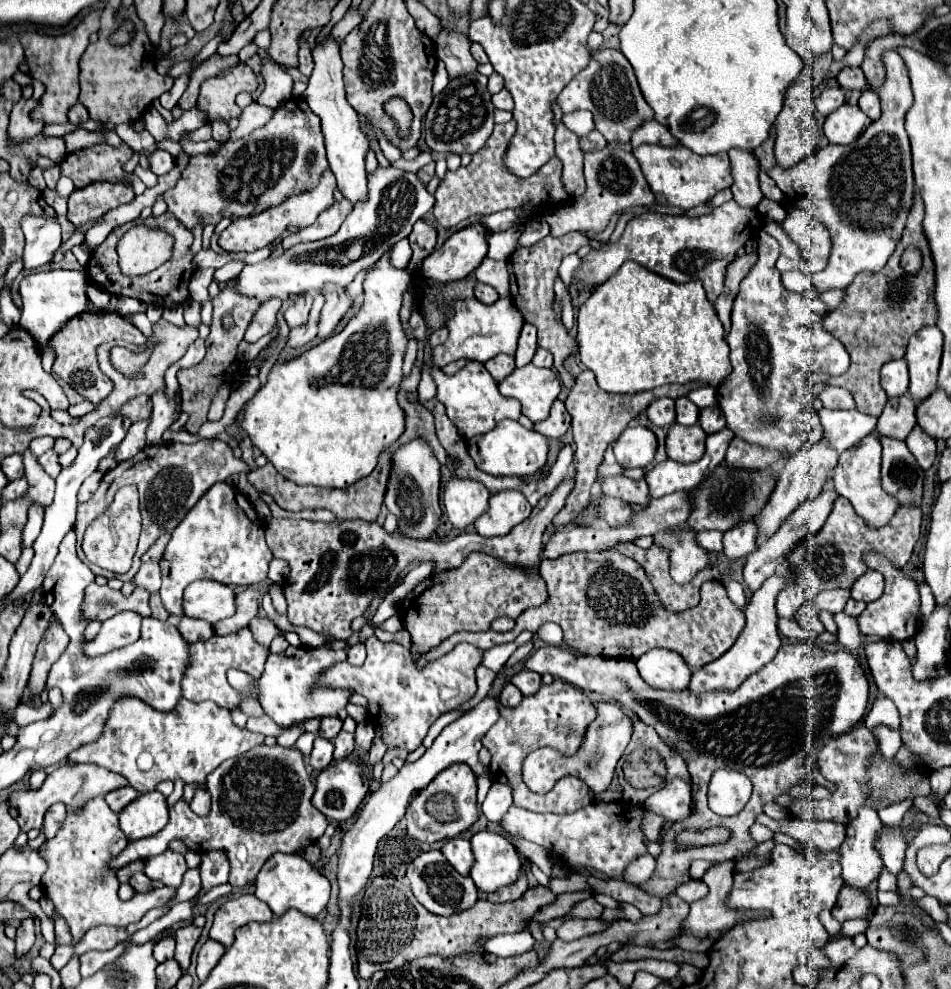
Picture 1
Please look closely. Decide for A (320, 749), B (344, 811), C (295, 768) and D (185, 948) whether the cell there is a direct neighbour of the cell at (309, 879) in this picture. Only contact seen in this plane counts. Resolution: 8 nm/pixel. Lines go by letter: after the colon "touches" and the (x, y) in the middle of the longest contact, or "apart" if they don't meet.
A: apart
B: apart
C: touches (270, 858)
D: apart

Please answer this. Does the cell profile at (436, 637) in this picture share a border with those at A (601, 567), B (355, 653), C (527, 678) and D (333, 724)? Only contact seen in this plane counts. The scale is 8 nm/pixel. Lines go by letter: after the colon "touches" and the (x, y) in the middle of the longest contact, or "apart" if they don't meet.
A: touches (449, 637)
B: apart
C: apart
D: apart

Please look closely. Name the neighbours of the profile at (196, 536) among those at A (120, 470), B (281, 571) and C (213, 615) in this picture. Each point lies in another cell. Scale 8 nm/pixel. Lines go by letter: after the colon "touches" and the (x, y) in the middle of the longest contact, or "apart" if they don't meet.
A: touches (195, 504)
B: touches (268, 569)
C: touches (198, 580)

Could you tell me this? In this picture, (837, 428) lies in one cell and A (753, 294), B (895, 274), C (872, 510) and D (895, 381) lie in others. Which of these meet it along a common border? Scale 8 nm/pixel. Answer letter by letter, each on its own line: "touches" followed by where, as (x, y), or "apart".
A: touches (820, 422)
B: touches (865, 413)
C: touches (856, 442)
D: apart

